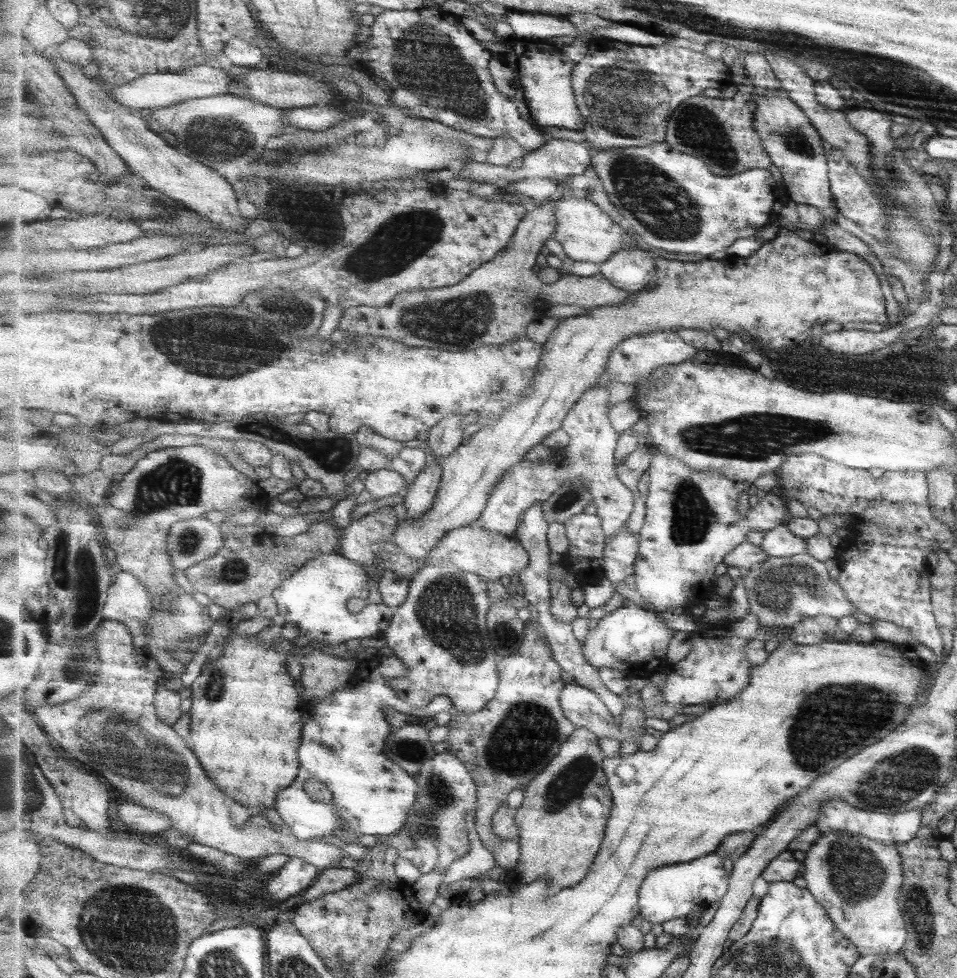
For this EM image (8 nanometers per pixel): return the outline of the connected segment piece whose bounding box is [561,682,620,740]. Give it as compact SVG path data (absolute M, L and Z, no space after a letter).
M567 683L562 690L561 705L564 715L576 728L588 728L598 737L620 740L620 724L597 692L579 683Z

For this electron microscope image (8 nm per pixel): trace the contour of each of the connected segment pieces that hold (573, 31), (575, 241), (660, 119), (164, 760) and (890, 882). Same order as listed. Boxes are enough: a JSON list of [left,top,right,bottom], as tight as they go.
[[506,14,580,39],[553,192,637,263],[572,37,734,150],[35,619,345,872],[803,832,909,957]]

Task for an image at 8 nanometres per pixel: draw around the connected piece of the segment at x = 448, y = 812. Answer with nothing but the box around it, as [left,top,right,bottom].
[414,751,478,872]

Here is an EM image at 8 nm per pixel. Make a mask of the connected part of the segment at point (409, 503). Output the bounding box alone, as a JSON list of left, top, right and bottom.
[403,455,442,520]

